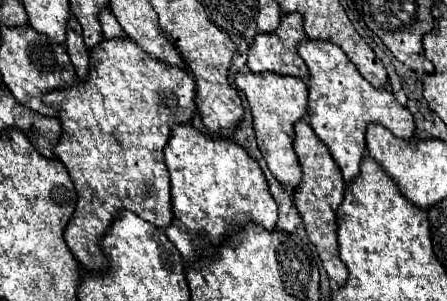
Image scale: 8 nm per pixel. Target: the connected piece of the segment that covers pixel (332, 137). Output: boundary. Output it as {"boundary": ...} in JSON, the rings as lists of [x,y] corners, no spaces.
{"boundary":[[[305,38],[299,42],[297,52],[309,68],[307,120],[319,140],[329,148],[333,160],[339,164],[345,182],[353,180],[359,174],[359,162],[365,154],[365,128],[369,124],[381,124],[403,140],[409,140],[413,136],[415,122],[411,112],[395,100],[391,90],[371,86],[339,46],[329,44],[327,40]]]}

